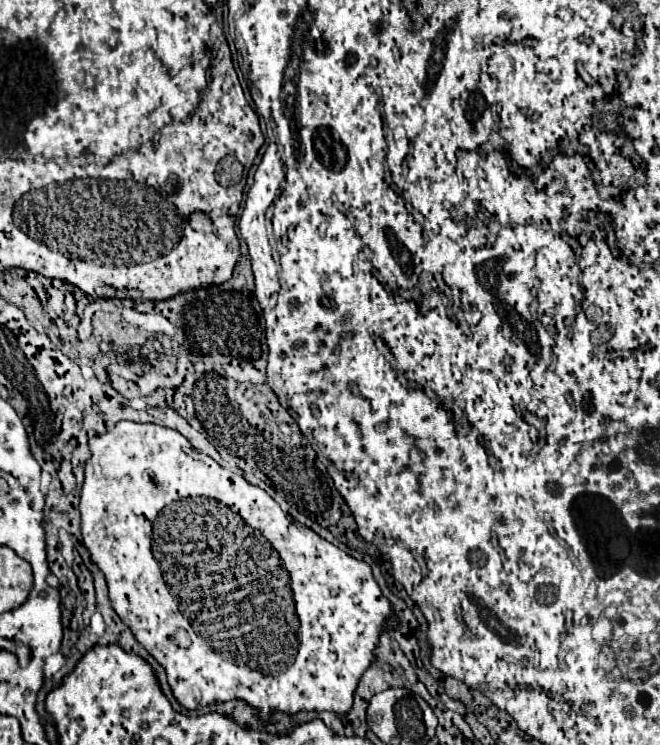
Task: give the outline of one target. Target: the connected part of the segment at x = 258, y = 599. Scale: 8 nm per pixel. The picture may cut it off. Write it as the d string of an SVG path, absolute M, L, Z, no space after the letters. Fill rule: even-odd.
M121 420L115 424L115 430L91 436L89 452L91 458L85 464L79 506L83 544L89 550L91 562L105 576L113 610L129 626L137 642L165 668L177 702L187 710L197 710L223 702L225 698L237 698L255 708L263 724L271 720L275 710L281 714L327 710L343 720L353 706L353 694L361 676L375 660L375 648L385 622L391 622L391 628L399 628L395 610L373 578L371 566L363 560L355 560L345 550L295 522L265 490L249 484L241 474L225 470L211 456L195 450L179 430L151 422L139 424ZM249 622L255 626L253 632L243 628L243 624L249 626ZM177 630L189 634L189 648L175 642ZM199 638L221 654L211 654L213 650L201 646ZM219 656L223 656L225 664L229 660L241 668L219 668Z

